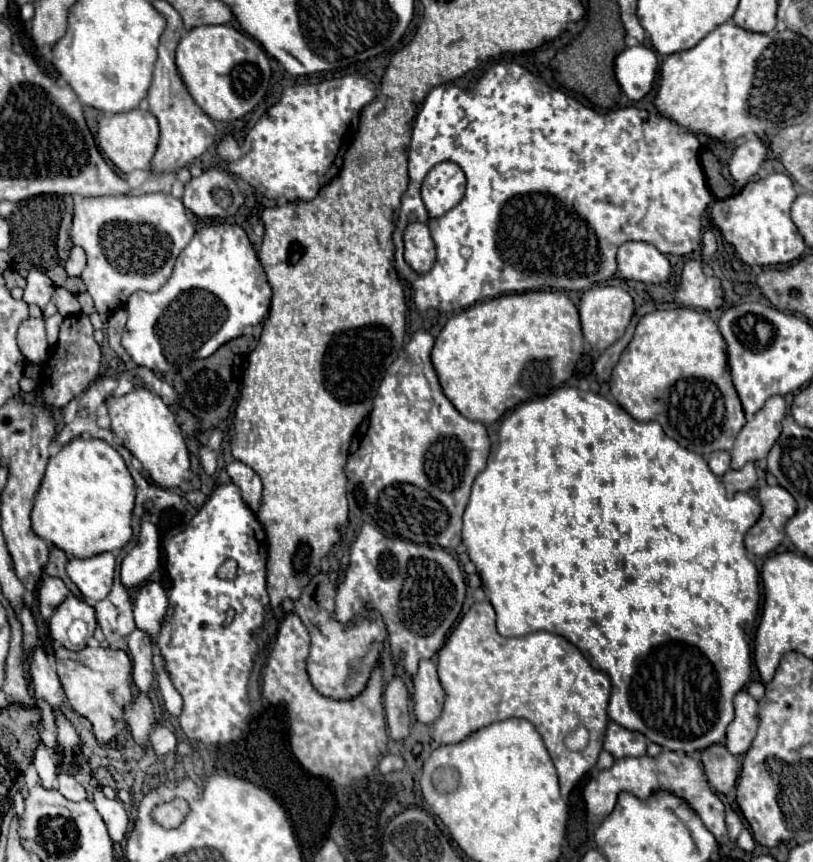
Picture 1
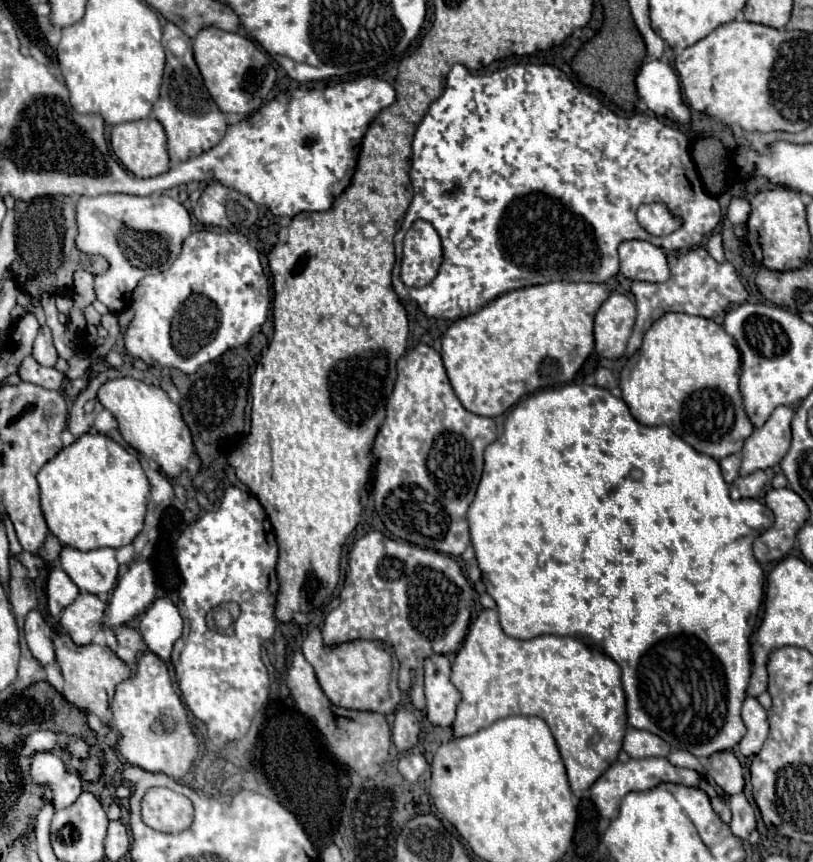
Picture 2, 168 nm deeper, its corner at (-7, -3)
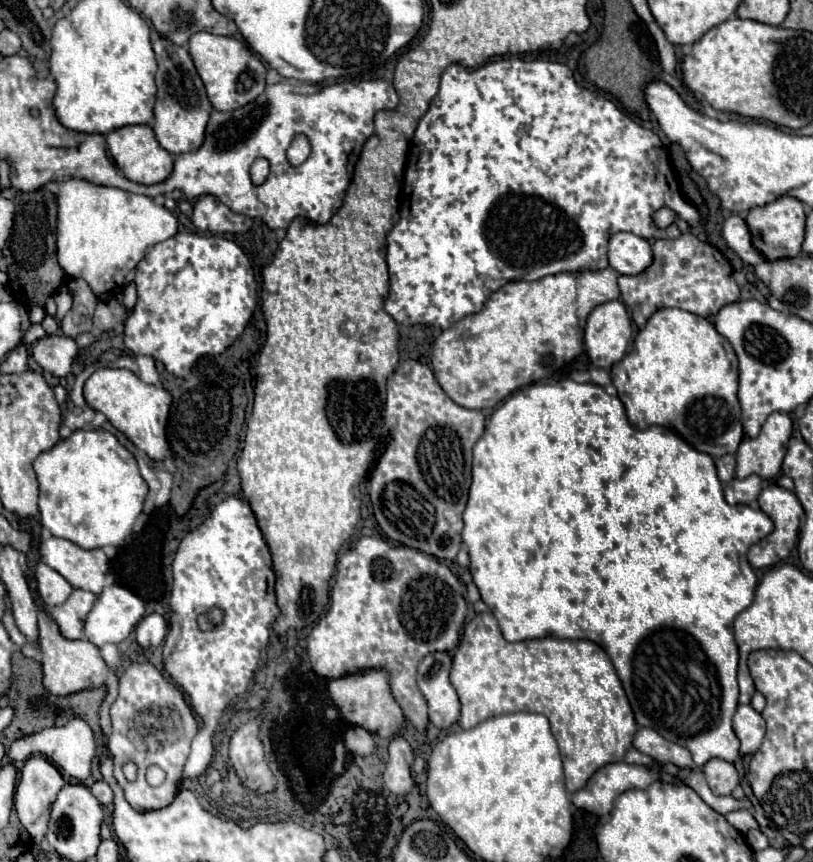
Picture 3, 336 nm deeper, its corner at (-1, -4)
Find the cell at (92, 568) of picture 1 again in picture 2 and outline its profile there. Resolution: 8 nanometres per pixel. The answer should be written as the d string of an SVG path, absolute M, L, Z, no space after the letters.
M64 545L60 551L60 563L62 563L62 569L68 573L68 577L80 589L100 595L100 593L112 591L116 583L118 563L114 555L116 551L110 547L84 553Z

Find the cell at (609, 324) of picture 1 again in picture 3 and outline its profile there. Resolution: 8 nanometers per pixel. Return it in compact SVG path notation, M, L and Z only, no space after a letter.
M620 300L604 302L588 316L584 344L590 362L598 368L610 368L618 362L632 338L632 320Z

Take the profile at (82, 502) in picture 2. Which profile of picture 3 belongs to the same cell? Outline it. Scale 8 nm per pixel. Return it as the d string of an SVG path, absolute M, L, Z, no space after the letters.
M76 430L70 438L40 454L34 462L34 472L39 484L41 525L48 528L56 538L76 542L76 546L84 546L86 550L120 546L130 536L148 494L148 484L142 480L134 456L106 430Z

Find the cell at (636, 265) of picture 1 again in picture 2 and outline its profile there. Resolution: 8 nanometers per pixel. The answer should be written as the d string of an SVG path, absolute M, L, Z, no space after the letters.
M640 239L622 241L618 247L618 255L620 255L620 273L630 281L636 279L662 283L666 281L666 277L670 277L664 251L648 241Z

